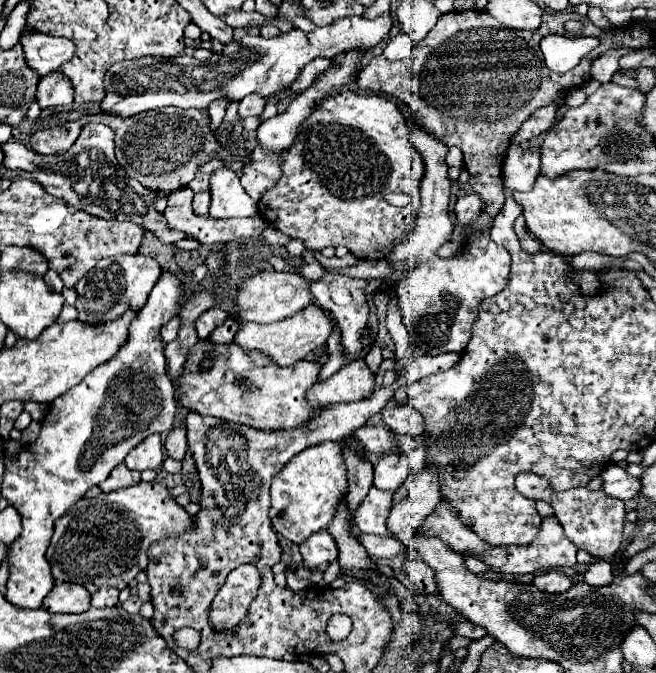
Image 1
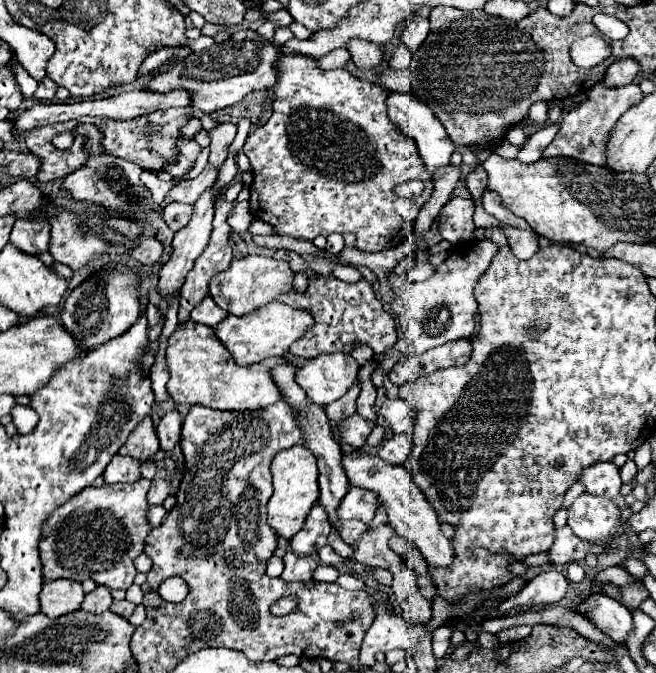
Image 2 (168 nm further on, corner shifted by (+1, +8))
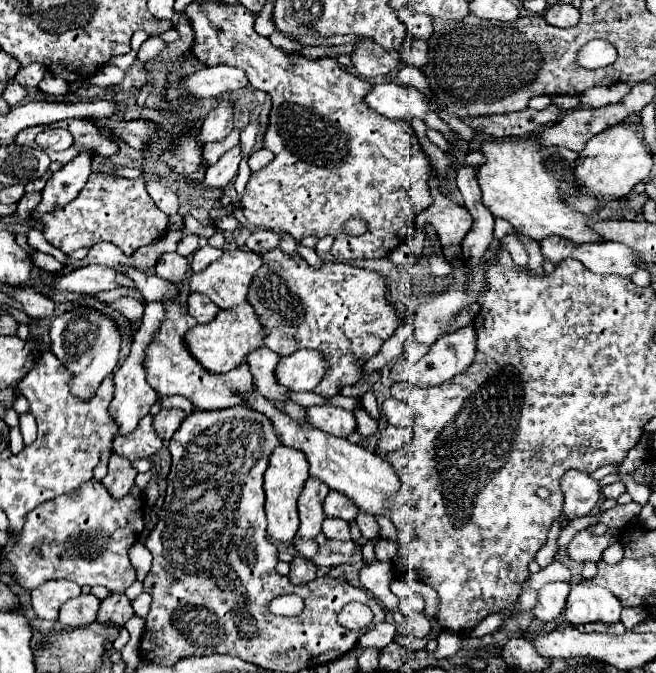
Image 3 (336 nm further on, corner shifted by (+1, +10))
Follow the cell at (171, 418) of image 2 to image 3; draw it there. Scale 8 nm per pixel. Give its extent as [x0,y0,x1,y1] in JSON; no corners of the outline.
[153,408,185,444]

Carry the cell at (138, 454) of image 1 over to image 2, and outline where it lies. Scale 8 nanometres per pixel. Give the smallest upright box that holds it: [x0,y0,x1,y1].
[119,418,159,460]

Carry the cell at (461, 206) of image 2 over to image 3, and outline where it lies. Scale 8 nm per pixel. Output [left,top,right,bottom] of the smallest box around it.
[415,164,473,258]

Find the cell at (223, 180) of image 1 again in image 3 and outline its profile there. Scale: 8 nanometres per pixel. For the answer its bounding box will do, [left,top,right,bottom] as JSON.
[199,100,233,142]

